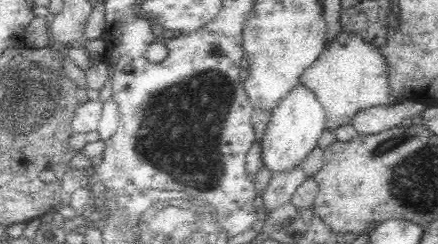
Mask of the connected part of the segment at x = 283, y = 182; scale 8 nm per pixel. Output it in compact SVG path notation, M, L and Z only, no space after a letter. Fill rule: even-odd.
M301 163L272 173L271 180L262 195L265 213L267 214L272 208L281 203L288 202L291 193L299 186L299 183L302 183L306 176Z

